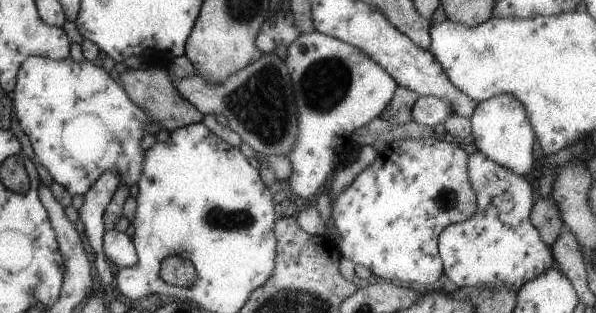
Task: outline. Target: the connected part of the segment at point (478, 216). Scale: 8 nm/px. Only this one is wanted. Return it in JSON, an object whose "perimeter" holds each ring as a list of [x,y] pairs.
{"perimeter":[[[478,151],[468,156],[467,172],[472,189],[476,192],[477,210],[470,219],[452,224],[440,234],[439,256],[443,261],[443,272],[458,288],[483,286],[497,290],[506,285],[518,291],[525,283],[552,268],[555,260],[553,251],[542,241],[538,230],[529,220],[534,205],[532,187],[525,177],[512,173]]]}

